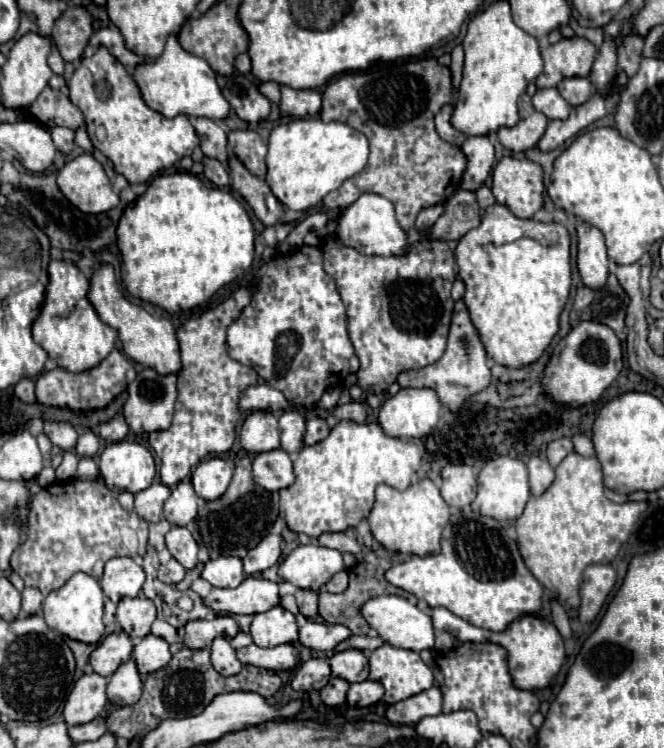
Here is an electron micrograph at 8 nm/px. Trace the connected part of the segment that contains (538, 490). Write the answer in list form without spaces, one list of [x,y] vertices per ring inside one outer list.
[[[533,456],[529,460],[527,468],[529,468],[531,492],[533,492],[533,496],[541,496],[549,488],[549,484],[553,484],[555,468],[545,458],[539,458],[539,456]]]

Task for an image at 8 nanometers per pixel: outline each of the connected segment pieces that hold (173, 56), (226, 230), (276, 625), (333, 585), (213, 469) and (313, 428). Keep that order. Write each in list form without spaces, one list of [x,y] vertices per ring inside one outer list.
[[[175,36],[167,40],[165,52],[157,60],[137,64],[131,76],[145,104],[155,112],[163,114],[165,118],[185,114],[185,116],[205,116],[211,120],[223,120],[229,114],[229,102],[221,94],[211,66],[205,60],[185,52]]]
[[[189,172],[155,176],[147,192],[123,212],[117,234],[121,250],[121,278],[127,292],[171,314],[205,304],[219,288],[245,274],[251,268],[255,254],[255,228],[237,198]]]
[[[275,606],[267,612],[259,612],[251,622],[251,636],[253,642],[261,648],[273,648],[279,644],[297,642],[299,634],[295,616],[281,606]]]
[[[341,570],[341,572],[337,572],[337,574],[329,580],[327,590],[329,590],[329,592],[345,592],[345,588],[347,588],[347,586],[349,586],[347,572],[345,572],[345,570]]]
[[[211,458],[207,462],[201,462],[195,468],[195,474],[191,476],[191,482],[195,486],[195,492],[203,500],[217,500],[217,496],[225,494],[225,488],[229,488],[229,480],[233,476],[233,468],[229,462],[221,458]]]
[[[311,416],[309,422],[307,422],[307,432],[305,432],[305,438],[303,438],[303,446],[319,444],[327,436],[329,436],[329,428],[327,428],[325,420],[319,418],[319,416]]]

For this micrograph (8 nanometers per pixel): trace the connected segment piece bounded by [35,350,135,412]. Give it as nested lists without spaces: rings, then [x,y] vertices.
[[[113,350],[103,362],[101,366],[95,366],[91,370],[85,372],[69,372],[65,368],[55,368],[51,372],[43,372],[37,378],[37,402],[45,404],[45,406],[59,406],[59,408],[71,408],[71,410],[99,410],[105,408],[107,404],[111,404],[127,386],[129,382],[133,382],[135,378],[135,370],[131,366],[131,362],[119,352]]]

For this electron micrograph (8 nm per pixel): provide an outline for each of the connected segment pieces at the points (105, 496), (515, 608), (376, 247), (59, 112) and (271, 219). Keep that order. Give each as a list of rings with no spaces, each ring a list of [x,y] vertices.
[[[71,478],[43,488],[29,502],[27,540],[13,552],[11,568],[23,578],[25,586],[39,588],[47,596],[77,572],[99,580],[103,566],[115,556],[145,556],[147,542],[147,522],[135,512],[123,510],[115,492],[101,482]]]
[[[471,506],[451,516],[443,530],[439,554],[409,556],[403,564],[389,568],[385,578],[393,586],[423,598],[431,608],[443,606],[473,626],[491,632],[503,632],[513,620],[541,612],[543,586],[523,564],[517,542],[497,520],[473,512]]]
[[[371,192],[361,194],[353,204],[349,204],[349,208],[343,208],[343,212],[337,216],[335,238],[345,246],[355,248],[357,252],[367,252],[377,256],[403,254],[409,244],[405,230],[397,224],[393,204],[383,196],[377,196]]]
[[[47,86],[39,94],[39,98],[31,104],[29,112],[47,128],[53,128],[53,126],[77,128],[83,124],[81,110],[71,104],[65,92],[53,90],[51,86]]]
[[[229,156],[227,168],[229,168],[229,174],[231,174],[233,190],[237,190],[249,202],[255,216],[265,226],[273,226],[283,216],[283,206],[273,196],[267,182],[253,176],[251,172],[247,172],[247,168],[237,160],[237,156]]]

